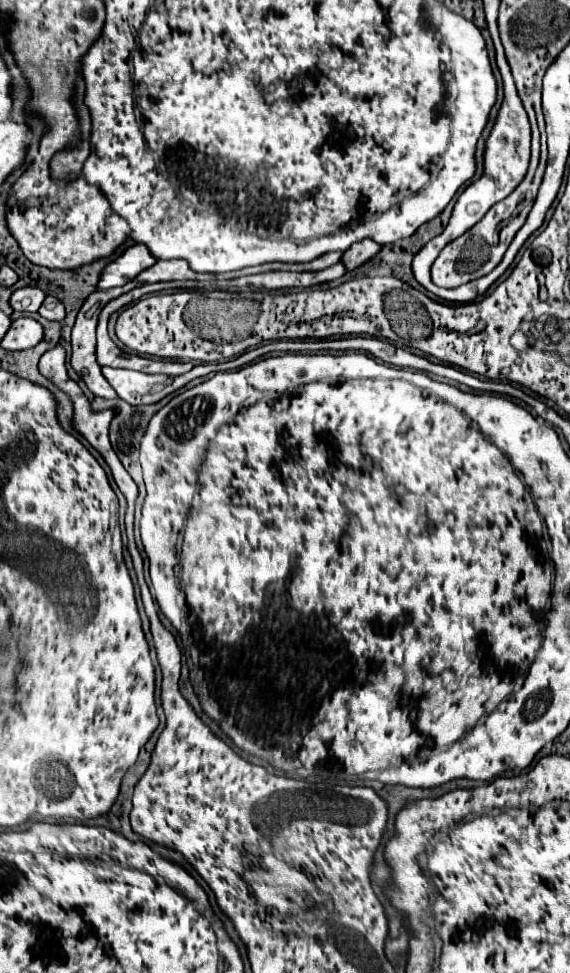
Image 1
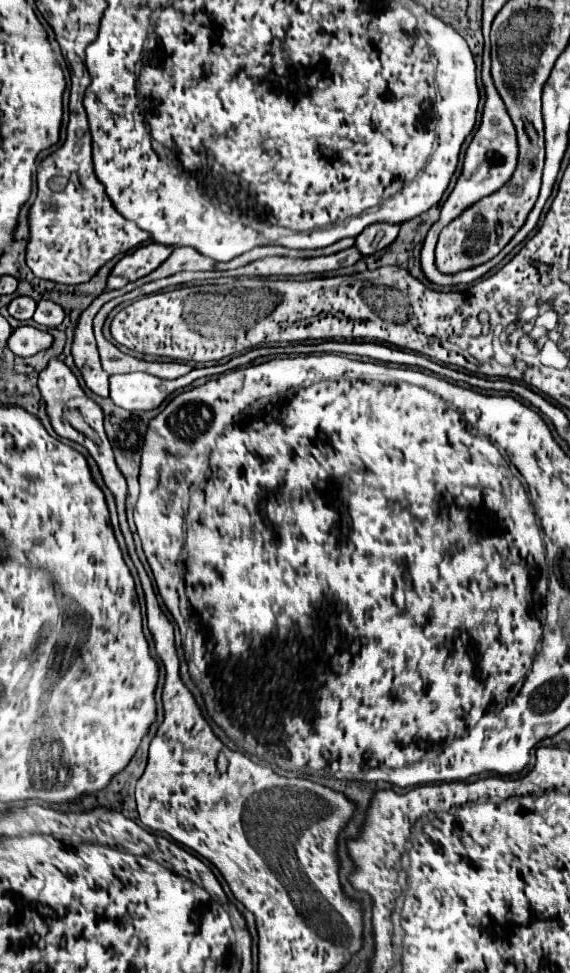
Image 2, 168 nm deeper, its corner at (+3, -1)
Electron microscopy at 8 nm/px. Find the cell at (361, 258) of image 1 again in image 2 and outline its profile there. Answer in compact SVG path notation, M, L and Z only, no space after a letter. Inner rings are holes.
M371 224L357 236L355 246L361 250L363 256L369 256L377 250L387 248L397 238L397 234L399 234L397 224Z

